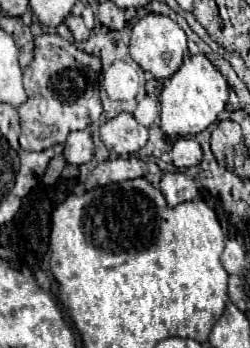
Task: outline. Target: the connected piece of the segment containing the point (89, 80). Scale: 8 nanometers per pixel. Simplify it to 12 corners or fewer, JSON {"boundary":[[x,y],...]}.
{"boundary":[[35,37],[19,107],[25,151],[101,115],[101,61]]}

